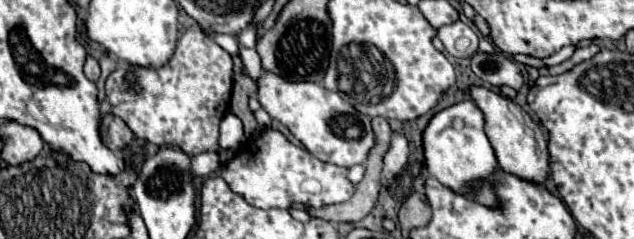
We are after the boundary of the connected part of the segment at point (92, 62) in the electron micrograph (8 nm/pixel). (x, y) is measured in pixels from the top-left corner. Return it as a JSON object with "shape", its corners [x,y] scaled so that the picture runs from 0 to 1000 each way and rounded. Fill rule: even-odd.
{"shape":[[[145,238],[136,247],[136,264],[132,264],[132,314],[136,314],[139,339],[145,339],[145,347],[155,339],[155,322],[158,322],[158,280],[155,280],[155,255],[151,255],[151,247],[145,247]]]}

